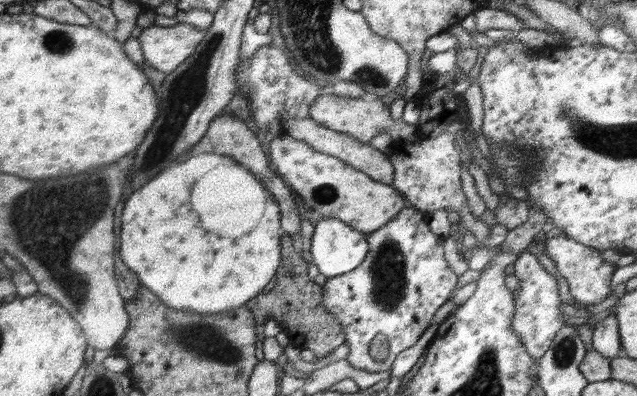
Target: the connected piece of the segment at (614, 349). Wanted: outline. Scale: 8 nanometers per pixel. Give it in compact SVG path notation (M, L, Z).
M610 311L594 320L593 349L607 358L617 358L621 353L616 314Z

